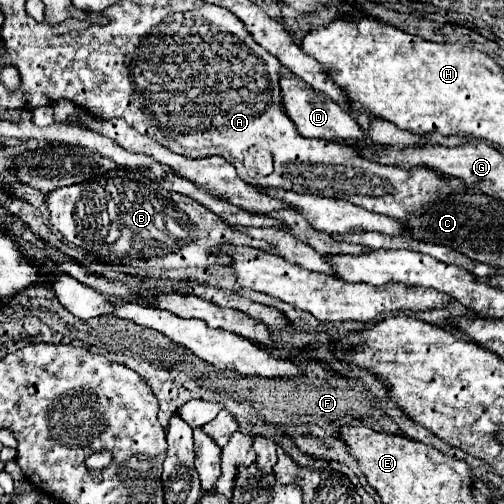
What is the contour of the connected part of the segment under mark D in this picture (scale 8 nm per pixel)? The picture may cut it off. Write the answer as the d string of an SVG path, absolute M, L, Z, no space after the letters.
M296 76L280 78L280 92L282 92L282 100L284 100L284 110L302 136L324 138L324 140L358 140L358 142L366 138L366 134L360 130L360 126L348 112L344 112L330 96L324 96L322 92L308 88L308 84L304 84L304 80L300 80Z

